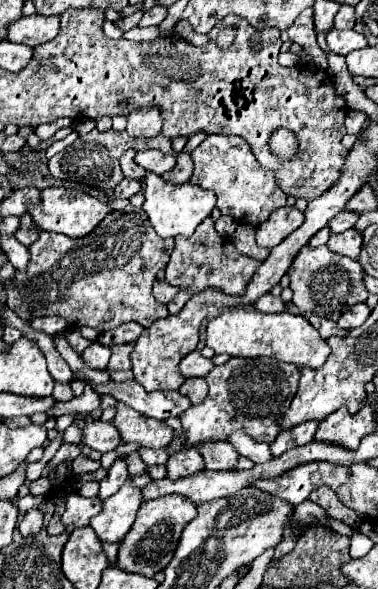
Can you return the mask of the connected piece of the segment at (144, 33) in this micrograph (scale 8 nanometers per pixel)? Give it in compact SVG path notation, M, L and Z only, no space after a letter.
M135 26L135 28L131 28L131 30L127 30L123 34L123 38L137 40L137 42L141 42L141 40L153 40L153 38L159 38L159 36L161 36L159 28L139 28L139 26Z

